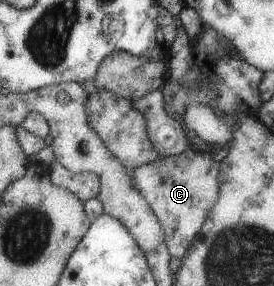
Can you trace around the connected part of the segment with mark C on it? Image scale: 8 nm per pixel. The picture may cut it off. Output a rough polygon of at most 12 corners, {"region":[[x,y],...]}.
{"region":[[185,146],[129,172],[186,254],[218,199],[218,161]]}

